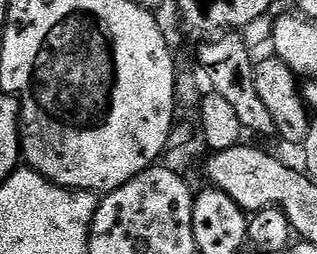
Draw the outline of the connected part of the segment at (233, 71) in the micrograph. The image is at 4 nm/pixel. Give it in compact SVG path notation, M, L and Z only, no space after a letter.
M224 32L215 40L205 41L201 46L204 47L200 50L200 66L204 69L209 84L212 85L209 86L211 93L222 96L234 107L234 113L238 115L238 120L242 120L245 131L252 133L253 130L256 134L275 135L274 120L266 109L266 104L262 104L262 96L258 96L256 67L254 57L252 58L254 54L243 42L242 34Z

